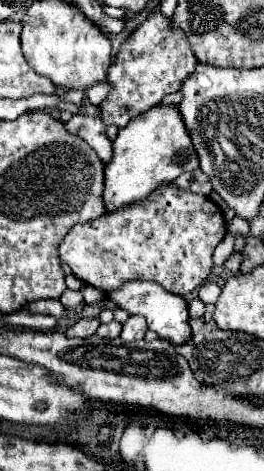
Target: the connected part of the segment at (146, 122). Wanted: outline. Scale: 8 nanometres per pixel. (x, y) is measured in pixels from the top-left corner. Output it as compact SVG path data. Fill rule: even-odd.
M156 105L136 115L114 141L112 163L106 165L104 203L108 213L122 209L134 201L142 201L162 185L172 183L178 175L198 169L198 157L190 141L188 129L180 117L178 105Z

